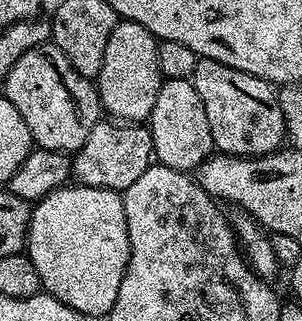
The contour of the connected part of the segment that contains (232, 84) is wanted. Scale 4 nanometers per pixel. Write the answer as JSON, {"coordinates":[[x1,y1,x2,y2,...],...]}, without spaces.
{"coordinates":[[198,58,195,73,191,82,195,85,195,93,203,100,203,110,207,113,207,125,211,125,211,137,214,148,223,155,272,155,282,146,285,139,285,111,277,100,274,84,263,81,259,77,251,77,251,73,243,73,239,69,231,69,231,65,223,65,214,59]]}

